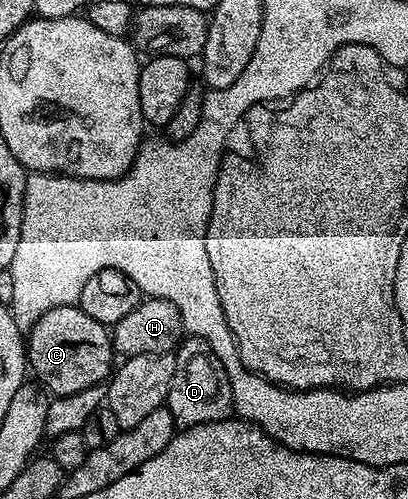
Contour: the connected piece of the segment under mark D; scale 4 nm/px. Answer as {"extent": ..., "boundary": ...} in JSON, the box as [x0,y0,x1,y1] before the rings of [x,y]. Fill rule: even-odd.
{"extent":[164,337,234,428],"boundary":[[[193,337],[183,338],[176,348],[174,360],[176,361],[176,373],[172,377],[172,385],[164,406],[170,410],[179,428],[195,427],[201,423],[219,423],[221,419],[228,419],[234,415],[230,378],[223,369],[221,361],[212,353],[208,341]]]}

